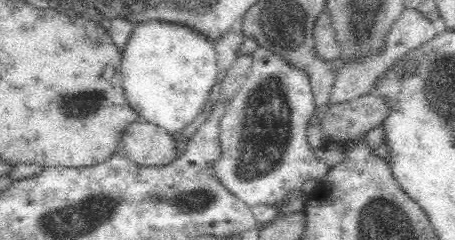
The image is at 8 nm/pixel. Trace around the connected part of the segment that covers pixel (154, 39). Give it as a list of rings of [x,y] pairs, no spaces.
[[[143,19],[134,23],[122,50],[122,84],[129,103],[143,122],[158,125],[169,133],[189,125],[203,109],[205,99],[217,79],[218,67],[213,41],[192,24],[163,19]]]

